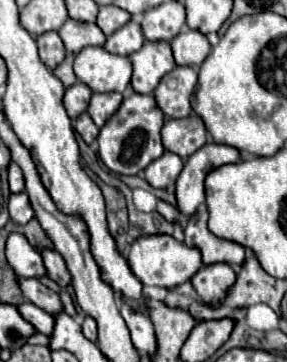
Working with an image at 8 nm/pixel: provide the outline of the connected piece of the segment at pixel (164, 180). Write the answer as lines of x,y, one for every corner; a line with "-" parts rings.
165,151
157,161
153,161
153,165
147,165
145,169
145,179
153,185
153,187
171,187
175,185
177,175
183,169
183,159
171,151

